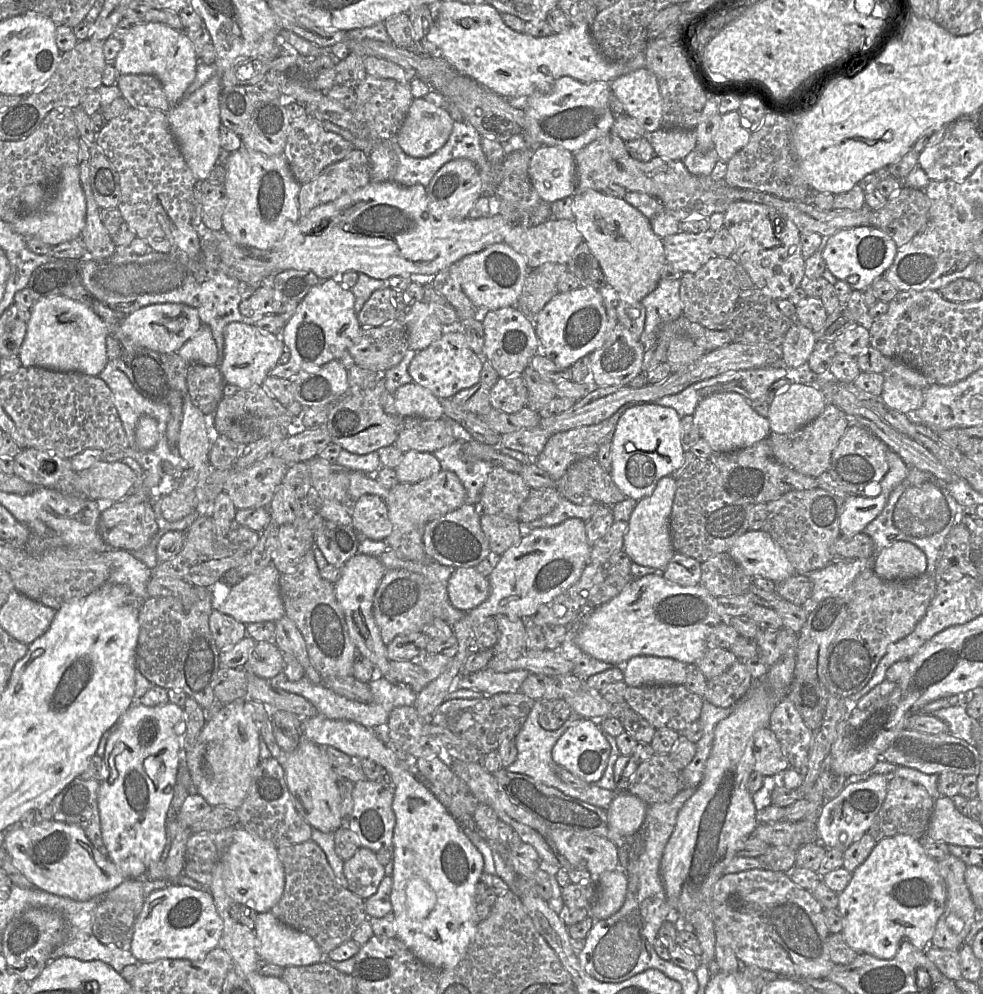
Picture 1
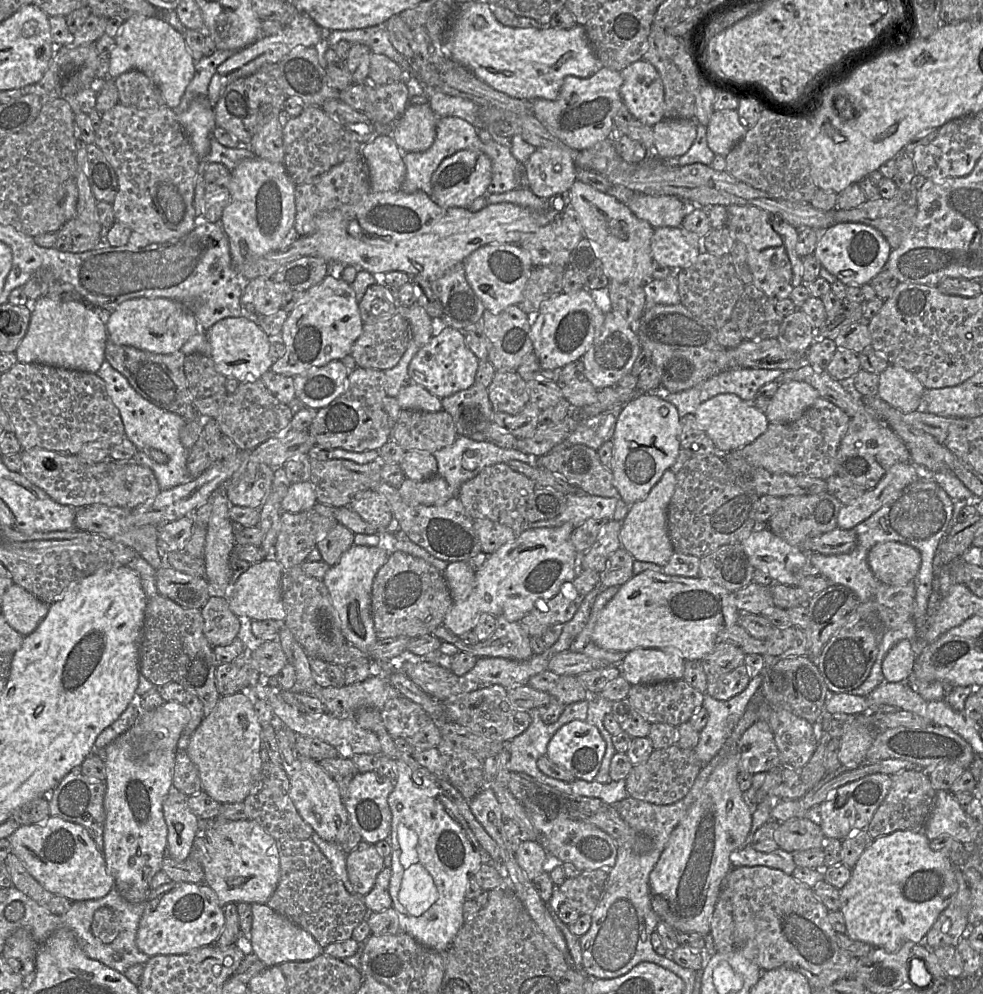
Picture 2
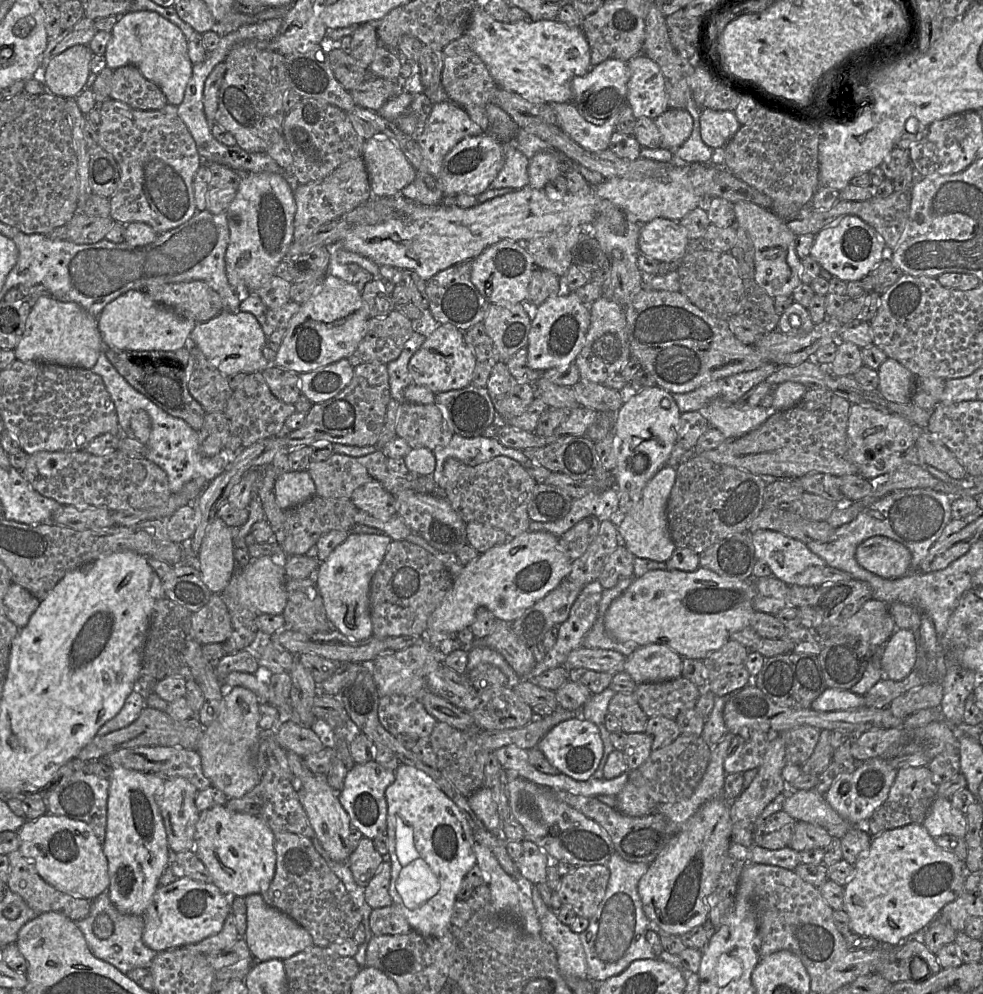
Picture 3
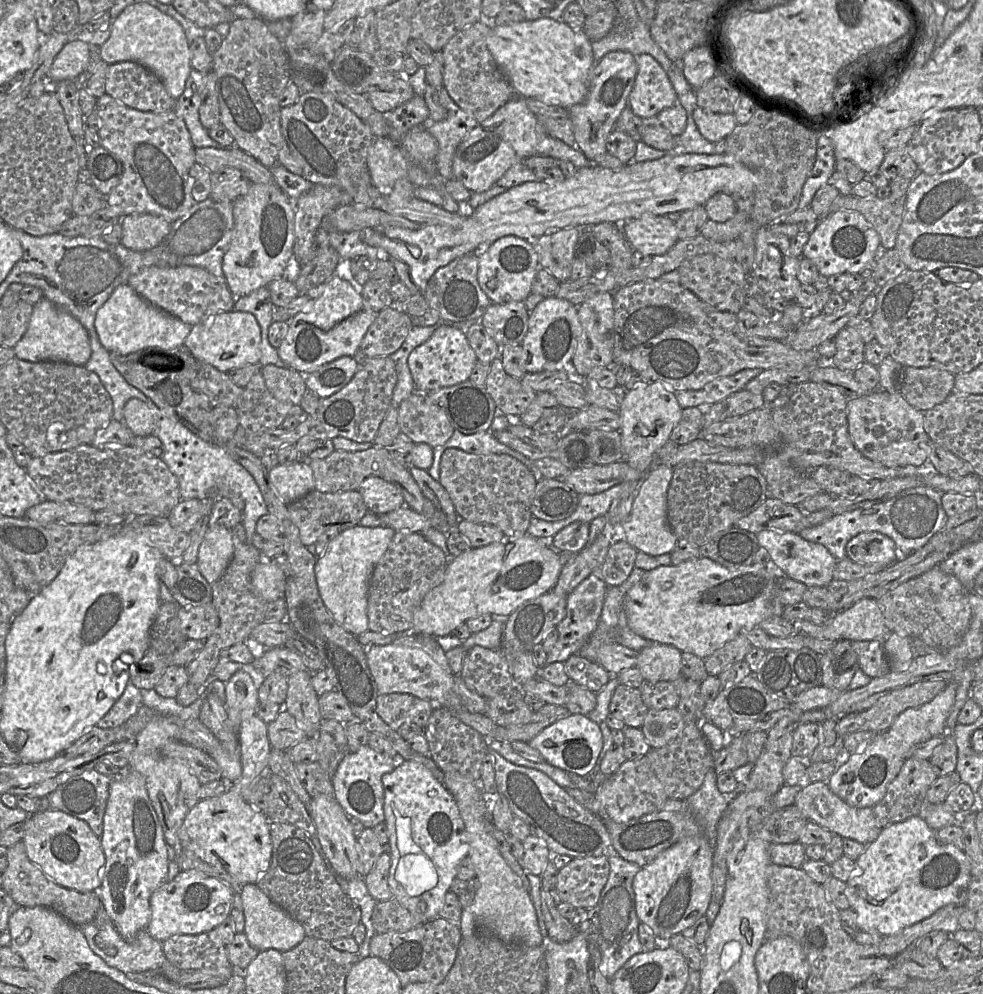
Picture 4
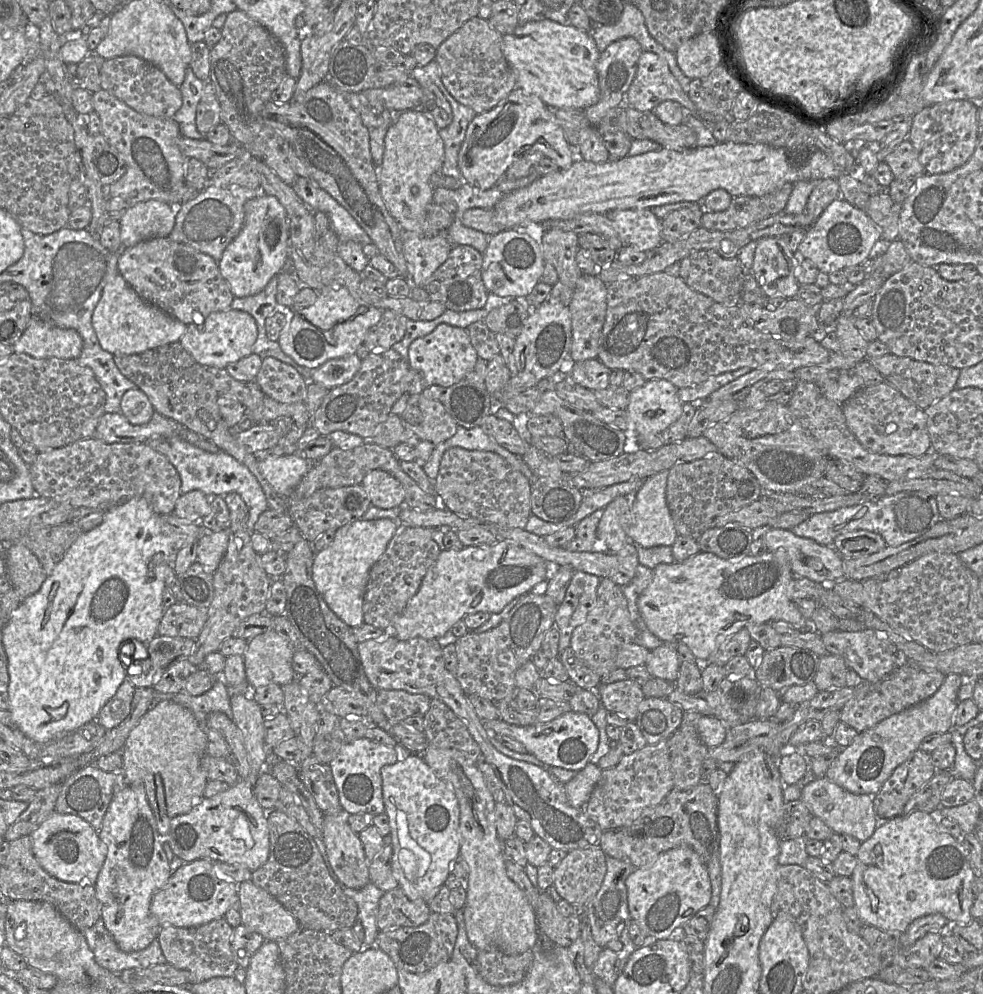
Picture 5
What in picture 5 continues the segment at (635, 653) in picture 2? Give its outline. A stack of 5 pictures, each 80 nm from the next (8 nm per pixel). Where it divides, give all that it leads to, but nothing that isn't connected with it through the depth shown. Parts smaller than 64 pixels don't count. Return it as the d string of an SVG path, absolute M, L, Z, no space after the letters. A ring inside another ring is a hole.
M662 644L650 651L645 665L652 678L676 682L681 663L675 645Z

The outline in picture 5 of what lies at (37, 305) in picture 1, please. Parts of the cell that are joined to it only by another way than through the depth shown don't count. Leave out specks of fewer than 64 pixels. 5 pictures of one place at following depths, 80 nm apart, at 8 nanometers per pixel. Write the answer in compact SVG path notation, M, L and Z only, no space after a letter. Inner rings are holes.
M33 314L21 337L12 345L16 353L34 358L76 359L81 354L83 340L74 329L49 324Z

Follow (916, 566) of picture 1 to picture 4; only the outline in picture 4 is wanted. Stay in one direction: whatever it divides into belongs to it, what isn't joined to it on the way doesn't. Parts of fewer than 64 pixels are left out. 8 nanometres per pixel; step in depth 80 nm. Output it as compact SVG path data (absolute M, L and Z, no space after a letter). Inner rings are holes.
M863 532L846 545L847 558L860 564L875 564L884 568L898 560L894 541L879 532Z

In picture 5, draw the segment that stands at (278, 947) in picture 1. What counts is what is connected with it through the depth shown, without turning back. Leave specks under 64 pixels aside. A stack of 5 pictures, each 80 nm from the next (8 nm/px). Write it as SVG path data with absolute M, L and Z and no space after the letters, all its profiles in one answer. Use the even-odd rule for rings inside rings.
M252 881L238 884L238 901L242 924L251 931L261 934L266 941L278 941L301 929L298 920L273 895Z

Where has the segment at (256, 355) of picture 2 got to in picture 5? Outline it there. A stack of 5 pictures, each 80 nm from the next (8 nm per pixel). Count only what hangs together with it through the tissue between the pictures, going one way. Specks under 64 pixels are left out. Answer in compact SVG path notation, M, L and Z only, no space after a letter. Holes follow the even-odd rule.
M235 309L209 314L202 324L190 323L179 343L201 365L226 368L230 363L250 355L257 339L257 323L252 315Z

